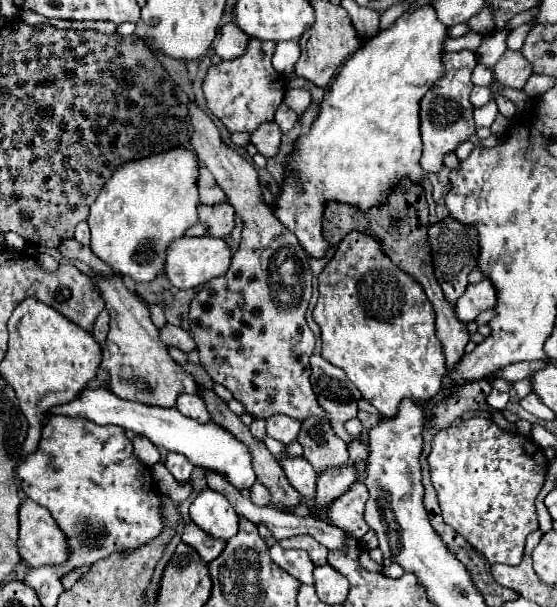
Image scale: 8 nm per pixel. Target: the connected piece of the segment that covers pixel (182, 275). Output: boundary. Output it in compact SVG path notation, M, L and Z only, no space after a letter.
M180 237L168 247L166 267L164 273L170 279L170 283L178 289L194 289L210 279L222 277L230 267L230 249L224 239L212 239L212 237Z

